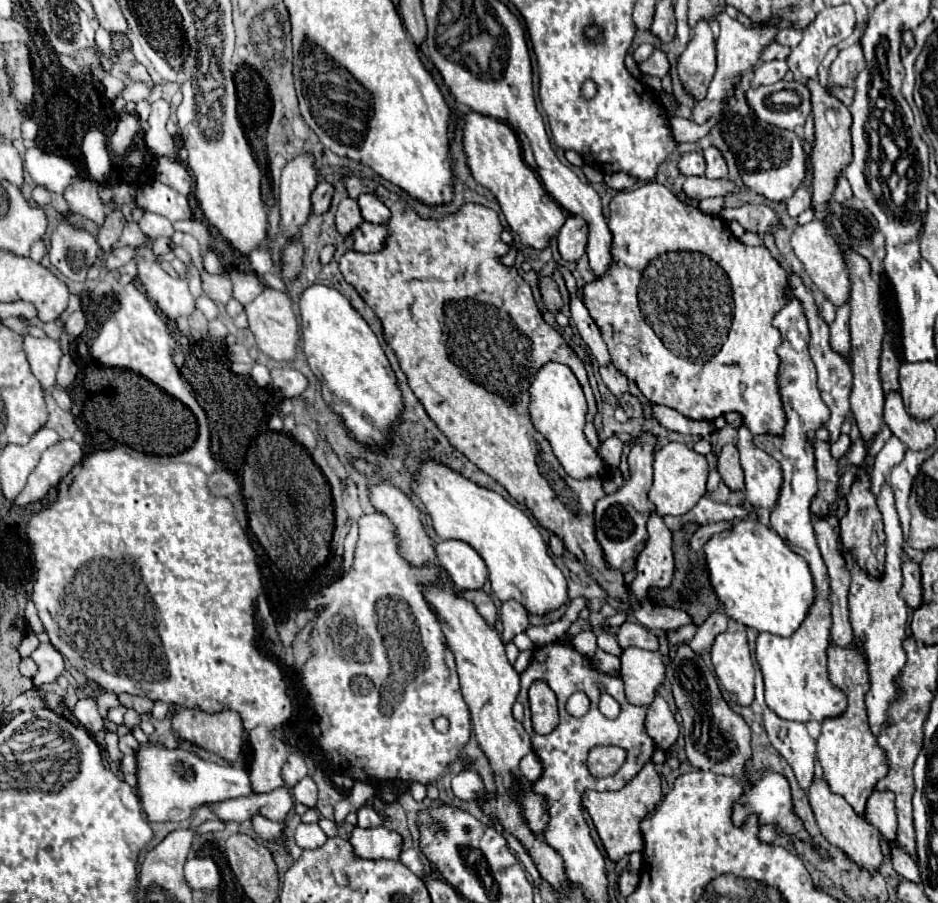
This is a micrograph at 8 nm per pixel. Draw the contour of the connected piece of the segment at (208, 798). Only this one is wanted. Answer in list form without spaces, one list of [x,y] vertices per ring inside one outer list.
[[[153,743],[139,749],[137,785],[141,789],[141,807],[149,821],[183,821],[201,805],[253,793],[247,769],[235,765],[217,765],[199,759],[191,751],[167,749]]]

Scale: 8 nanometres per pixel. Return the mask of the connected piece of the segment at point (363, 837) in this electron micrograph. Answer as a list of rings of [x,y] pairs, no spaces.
[[[355,827],[351,833],[351,845],[355,849],[355,855],[363,859],[399,859],[403,839],[399,833],[387,829],[387,827],[375,827],[375,829],[361,829]]]

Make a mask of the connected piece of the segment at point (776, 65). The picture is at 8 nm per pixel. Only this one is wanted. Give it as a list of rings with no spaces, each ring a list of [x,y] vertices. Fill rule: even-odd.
[[[769,61],[769,63],[761,63],[755,69],[755,77],[751,81],[753,87],[757,85],[773,85],[777,81],[781,81],[785,77],[785,73],[789,71],[785,61]]]

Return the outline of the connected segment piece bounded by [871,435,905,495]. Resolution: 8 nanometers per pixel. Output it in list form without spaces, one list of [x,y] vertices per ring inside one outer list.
[[[891,435],[891,439],[877,453],[875,465],[871,471],[871,493],[873,495],[879,493],[883,479],[887,479],[891,467],[895,467],[895,463],[899,463],[899,459],[903,459],[903,451],[905,451],[905,445],[895,435]]]

